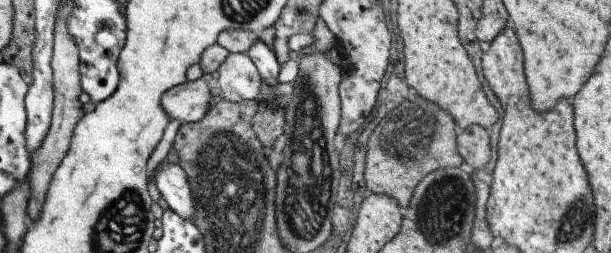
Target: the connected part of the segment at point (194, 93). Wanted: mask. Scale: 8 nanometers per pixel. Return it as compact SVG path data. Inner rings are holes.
M202 77L185 81L160 96L162 110L171 120L181 123L193 123L202 120L208 108L215 101L210 95L206 80Z

